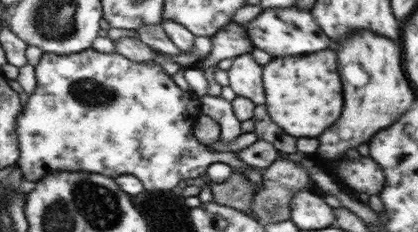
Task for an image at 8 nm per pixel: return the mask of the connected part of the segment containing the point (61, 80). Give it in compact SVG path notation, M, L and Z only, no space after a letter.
M91 47L86 51L78 52L78 54L74 55L43 53L39 63L35 66L35 71L38 88L36 88L34 94L29 95L18 124L18 135L21 136L21 155L17 164L25 173L25 181L29 186L44 179L48 174L56 172L56 170L70 170L70 172L80 172L80 170L82 170L86 172L96 172L104 176L112 177L113 179L125 174L131 174L142 180L146 190L172 190L172 188L174 188L174 190L177 191L177 186L182 180L188 182L190 179L198 181L200 178L203 178L208 165L214 164L214 162L223 162L234 171L243 170L245 168L257 169L248 166L248 164L244 164L240 158L238 158L236 152L216 152L210 150L196 138L194 129L197 120L202 116L202 98L197 98L195 94L191 92L180 90L180 86L172 80L172 76L166 74L164 68L154 61L138 63L126 58L126 56L118 52L103 54Z

